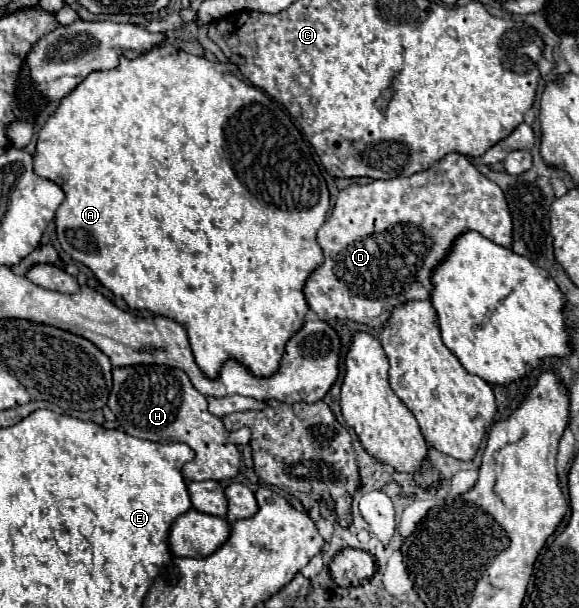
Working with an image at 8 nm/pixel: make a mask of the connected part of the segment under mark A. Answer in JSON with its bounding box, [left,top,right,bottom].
[33,40,329,378]

